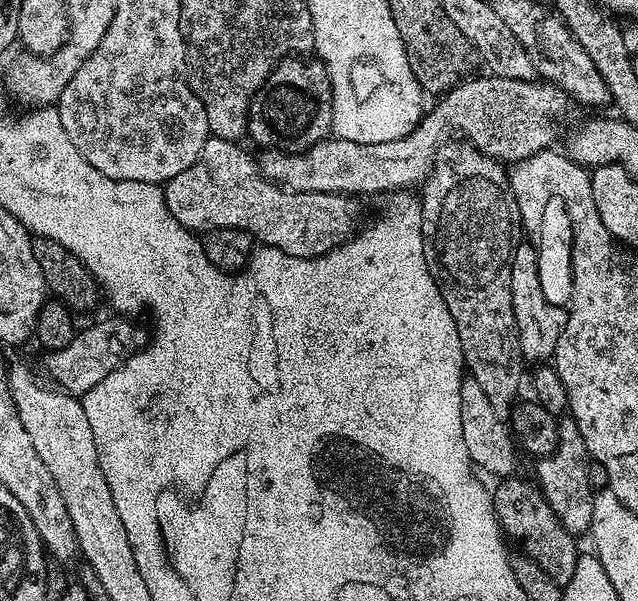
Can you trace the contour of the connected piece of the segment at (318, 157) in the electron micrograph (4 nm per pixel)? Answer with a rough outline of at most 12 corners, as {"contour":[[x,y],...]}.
{"contour":[[467,78],[404,138],[263,151],[290,192],[350,198],[421,185],[463,128],[499,162],[547,151],[555,84]]}

